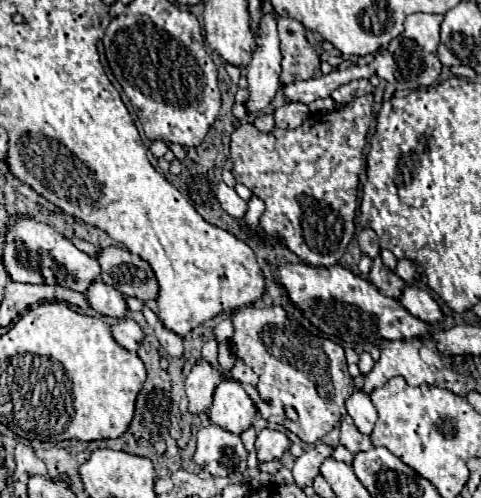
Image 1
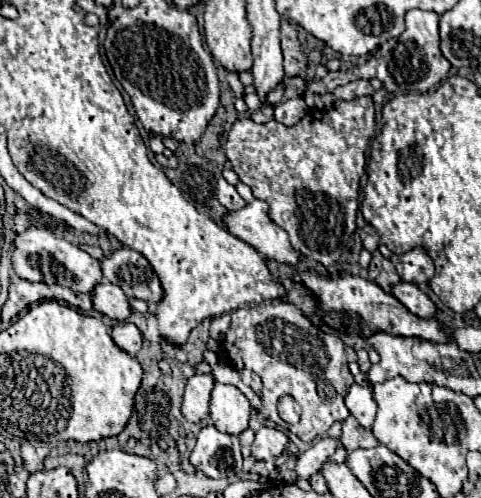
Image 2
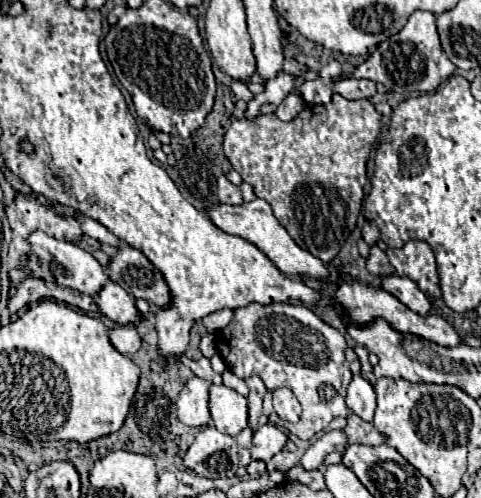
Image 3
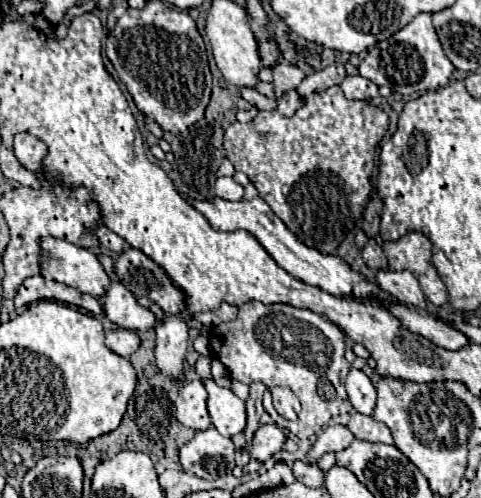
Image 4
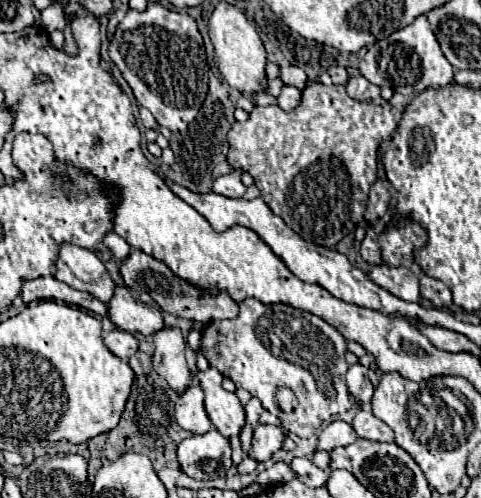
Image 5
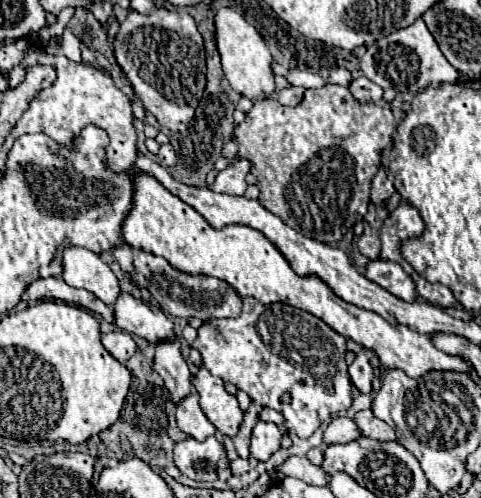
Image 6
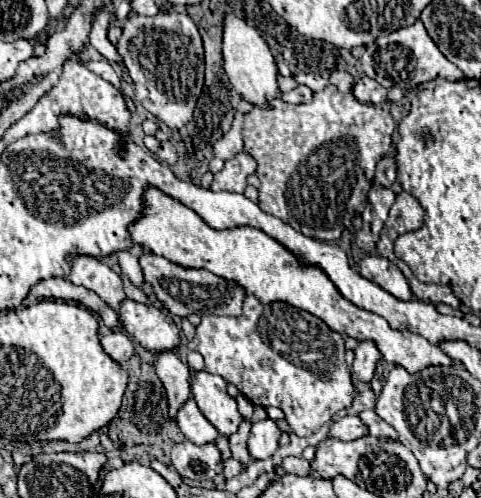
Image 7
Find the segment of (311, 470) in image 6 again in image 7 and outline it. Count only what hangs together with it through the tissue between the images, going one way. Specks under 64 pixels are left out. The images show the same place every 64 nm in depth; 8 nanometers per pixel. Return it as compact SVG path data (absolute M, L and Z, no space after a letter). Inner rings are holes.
M288 456L282 462L282 466L288 474L296 474L296 476L308 476L310 474L310 462L300 458L300 456Z

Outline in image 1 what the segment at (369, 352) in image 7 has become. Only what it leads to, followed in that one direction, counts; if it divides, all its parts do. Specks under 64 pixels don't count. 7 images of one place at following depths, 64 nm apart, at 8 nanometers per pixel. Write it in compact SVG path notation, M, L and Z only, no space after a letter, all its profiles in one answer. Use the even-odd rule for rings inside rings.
M364 390L352 392L352 396L346 400L346 410L362 434L372 432L378 414L376 414L376 408L374 408L368 392L364 392Z

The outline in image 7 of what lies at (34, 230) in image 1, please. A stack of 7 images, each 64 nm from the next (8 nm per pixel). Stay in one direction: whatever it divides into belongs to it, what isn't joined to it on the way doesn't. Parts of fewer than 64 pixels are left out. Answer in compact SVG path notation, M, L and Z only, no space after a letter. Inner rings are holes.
M74 256L70 262L72 272L68 280L72 284L96 292L112 310L120 308L120 304L126 300L126 294L122 288L122 278L116 272L112 272L112 268L108 268L92 256Z

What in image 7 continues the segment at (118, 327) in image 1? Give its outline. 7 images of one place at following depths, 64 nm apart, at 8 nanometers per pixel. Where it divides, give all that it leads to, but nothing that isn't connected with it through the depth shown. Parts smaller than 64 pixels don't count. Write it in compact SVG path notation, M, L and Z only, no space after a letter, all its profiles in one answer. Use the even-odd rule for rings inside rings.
M112 330L110 334L102 336L102 338L100 338L100 344L102 344L104 352L106 352L112 360L116 360L118 364L130 360L130 356L134 354L132 340L130 340L130 338L126 336L126 332L122 332L122 330Z

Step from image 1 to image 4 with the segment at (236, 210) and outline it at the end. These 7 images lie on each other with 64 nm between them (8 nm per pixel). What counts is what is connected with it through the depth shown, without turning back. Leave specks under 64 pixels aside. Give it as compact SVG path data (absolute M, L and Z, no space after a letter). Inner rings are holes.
M226 176L216 180L214 190L216 190L216 196L224 200L242 200L242 194L244 194L244 188L234 178L226 178Z

